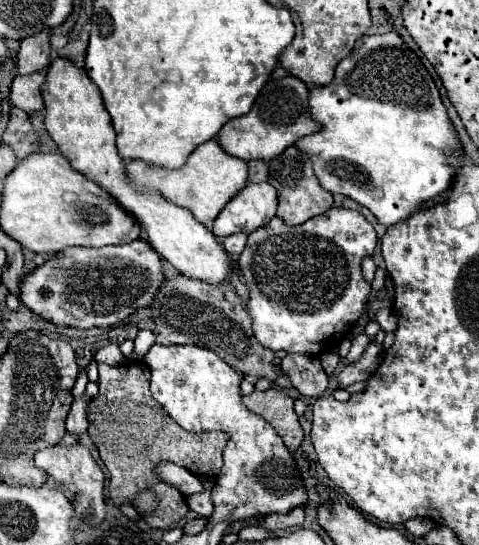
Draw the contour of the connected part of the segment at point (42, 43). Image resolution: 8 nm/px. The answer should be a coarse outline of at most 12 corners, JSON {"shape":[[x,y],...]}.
{"shape":[[46,30],[24,38],[18,74],[42,72],[52,62]]}

